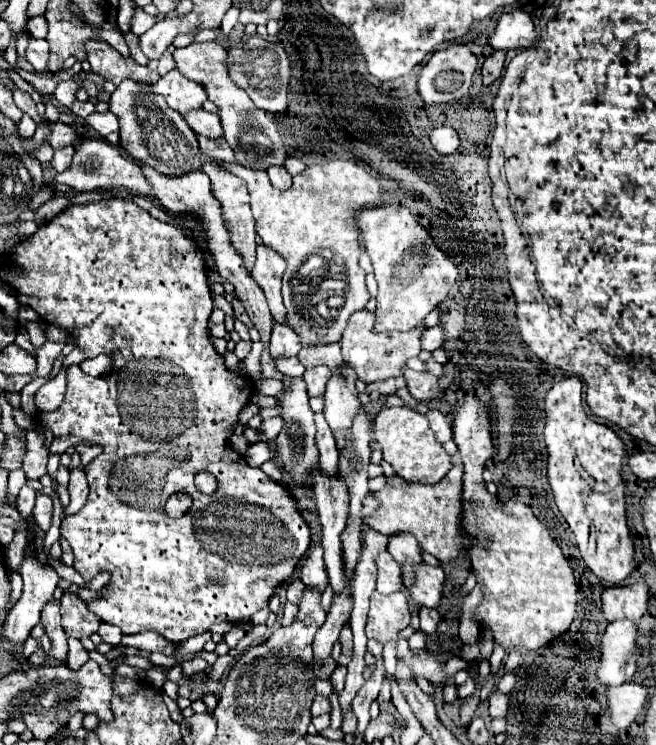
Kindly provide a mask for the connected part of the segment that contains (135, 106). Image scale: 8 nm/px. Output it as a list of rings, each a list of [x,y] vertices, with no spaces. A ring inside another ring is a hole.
[[[123,80],[111,94],[109,106],[121,124],[121,148],[125,148],[135,160],[141,160],[169,176],[201,170],[201,150],[195,132],[187,126],[179,112],[171,110],[161,96],[151,92],[149,84]]]

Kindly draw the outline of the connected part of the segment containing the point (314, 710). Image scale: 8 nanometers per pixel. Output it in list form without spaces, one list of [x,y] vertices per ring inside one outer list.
[[[315,696],[313,706],[311,706],[311,716],[315,718],[315,716],[321,716],[321,714],[327,714],[329,710],[331,710],[331,706],[329,706],[327,696]]]

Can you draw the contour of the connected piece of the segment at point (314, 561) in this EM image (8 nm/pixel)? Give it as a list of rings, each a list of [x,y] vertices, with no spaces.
[[[311,546],[301,562],[299,578],[303,580],[305,586],[317,586],[319,590],[325,590],[329,584],[325,562],[323,562],[323,548],[321,546]]]

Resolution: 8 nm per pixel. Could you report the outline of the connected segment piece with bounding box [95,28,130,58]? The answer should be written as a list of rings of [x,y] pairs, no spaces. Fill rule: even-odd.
[[[95,28],[99,38],[110,44],[123,57],[127,58],[130,55],[129,48],[125,42],[124,35],[115,30],[107,30],[102,28]]]

